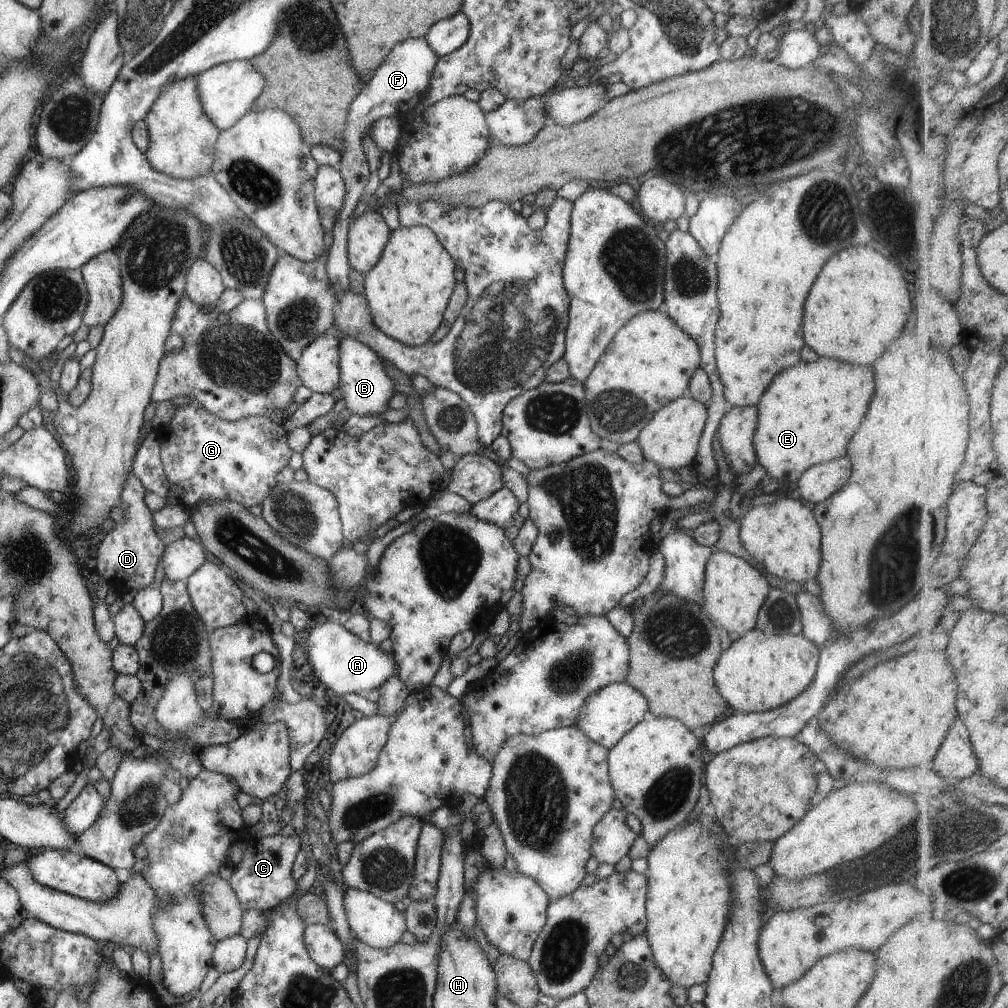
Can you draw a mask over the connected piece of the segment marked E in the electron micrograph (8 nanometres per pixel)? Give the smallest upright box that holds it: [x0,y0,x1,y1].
[754,357,874,487]

